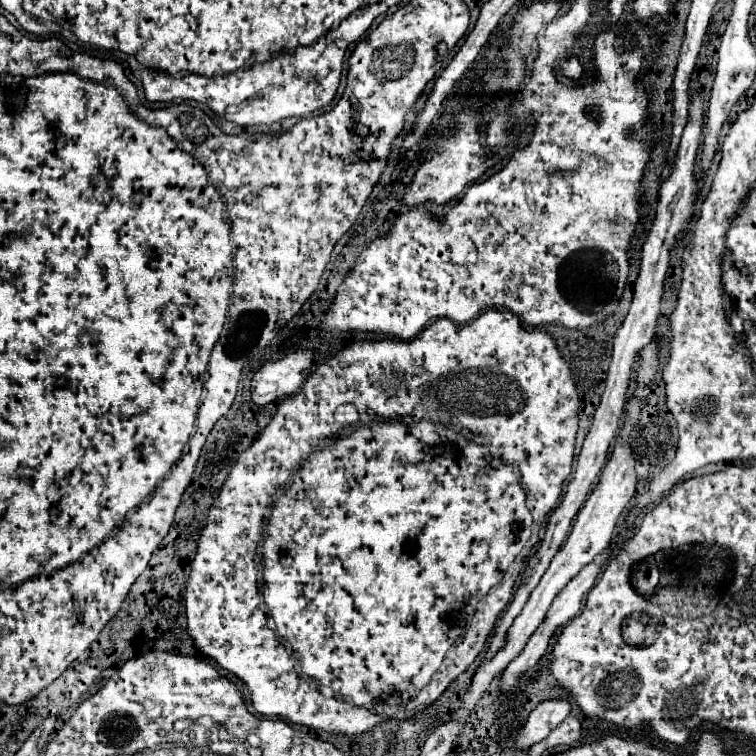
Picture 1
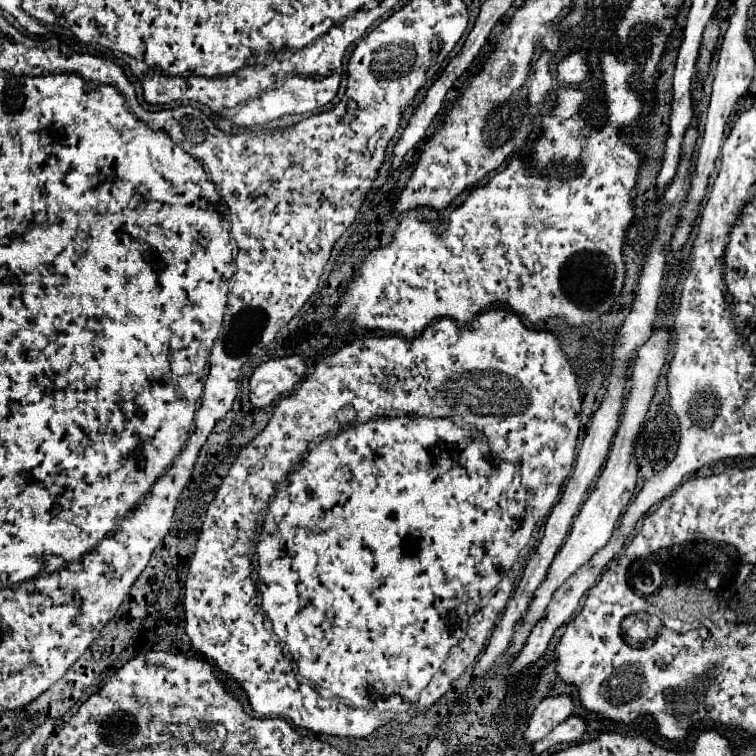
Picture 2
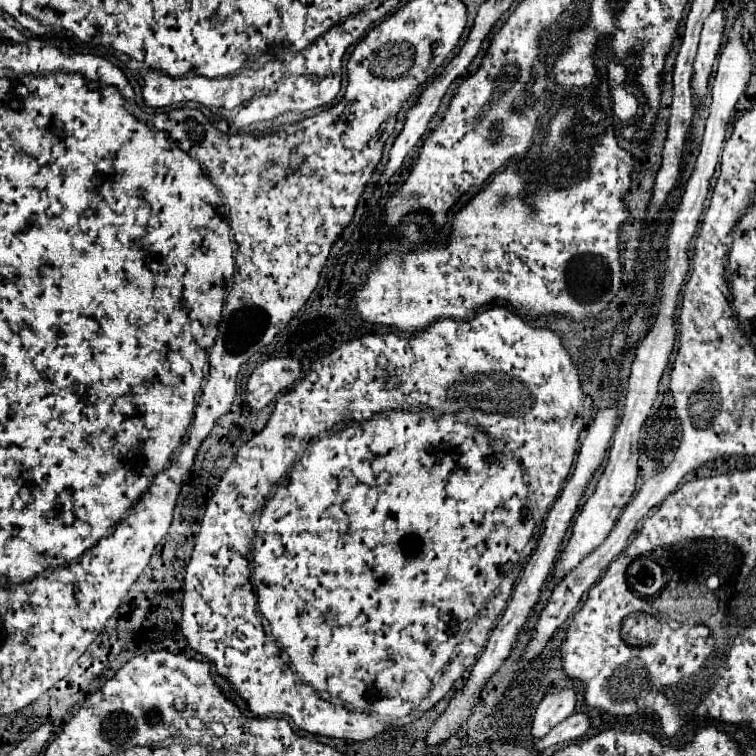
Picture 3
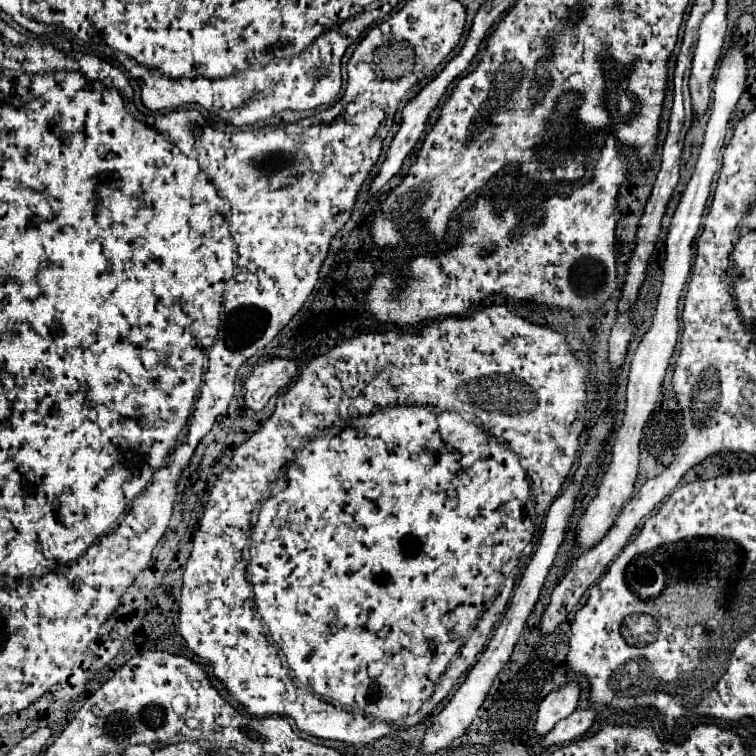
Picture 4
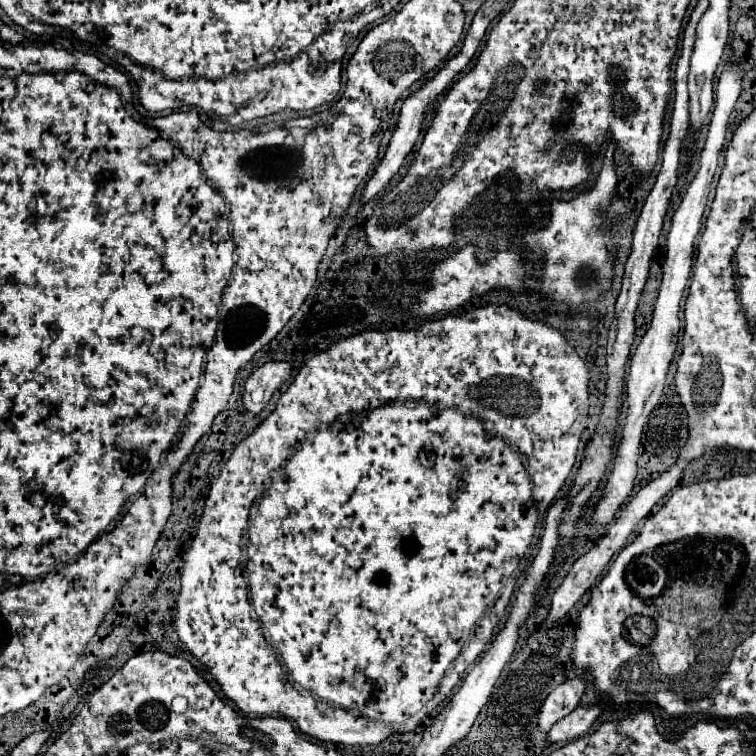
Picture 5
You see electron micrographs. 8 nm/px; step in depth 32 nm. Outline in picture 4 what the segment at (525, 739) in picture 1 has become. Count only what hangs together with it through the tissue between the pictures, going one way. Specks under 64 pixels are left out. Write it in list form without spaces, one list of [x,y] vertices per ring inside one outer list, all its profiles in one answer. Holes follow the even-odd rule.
[[[572,682],[566,684],[552,694],[544,698],[544,702],[538,708],[538,720],[536,720],[536,732],[538,734],[548,734],[554,724],[566,716],[570,716],[576,710],[576,702],[580,698],[580,684]]]

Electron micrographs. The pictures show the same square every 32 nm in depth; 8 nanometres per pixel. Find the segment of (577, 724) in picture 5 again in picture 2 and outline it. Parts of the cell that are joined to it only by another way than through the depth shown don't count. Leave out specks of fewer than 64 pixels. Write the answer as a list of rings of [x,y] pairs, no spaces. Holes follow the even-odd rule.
[[[570,716],[562,724],[558,724],[546,738],[542,738],[542,742],[538,740],[534,744],[534,754],[544,752],[548,746],[574,744],[574,742],[578,742],[582,738],[584,732],[586,732],[586,720],[582,716]]]

